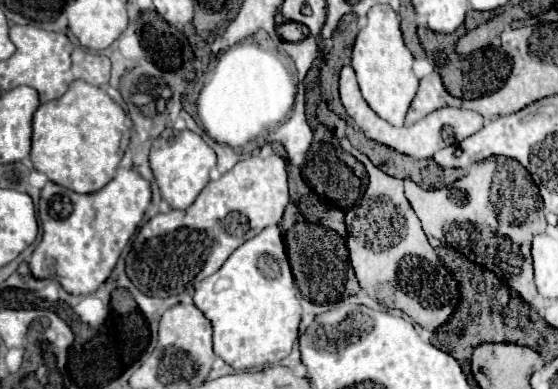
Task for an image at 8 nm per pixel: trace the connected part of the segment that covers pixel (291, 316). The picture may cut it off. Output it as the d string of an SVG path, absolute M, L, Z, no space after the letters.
M278 225L266 227L262 233L240 245L214 275L206 277L200 283L200 287L194 293L194 305L212 321L214 353L234 369L254 369L266 363L278 363L284 357L288 357L294 343L298 341L302 305L284 249L282 229Z

